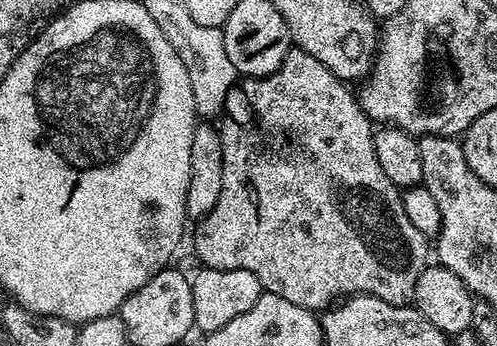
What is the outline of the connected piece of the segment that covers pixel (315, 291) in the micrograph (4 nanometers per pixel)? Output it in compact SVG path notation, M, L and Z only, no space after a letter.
M295 46L289 47L282 66L274 74L244 78L238 86L233 86L224 103L224 124L219 125L222 138L222 192L218 194L214 210L210 210L210 214L206 214L195 225L196 233L192 236L192 248L203 267L214 270L250 270L250 274L258 278L263 291L278 294L278 298L286 298L286 302L294 302L294 306L313 310L327 310L341 298L361 294L382 298L382 302L391 304L408 306L413 303L418 278L430 260L430 244L426 237L418 234L410 218L406 218L401 189L396 188L390 178L386 178L386 173L378 163L378 154L374 154L373 121L360 109L359 99L353 89L351 92L348 88L351 87L339 80L329 68L322 66L318 58L310 58L310 54Z

